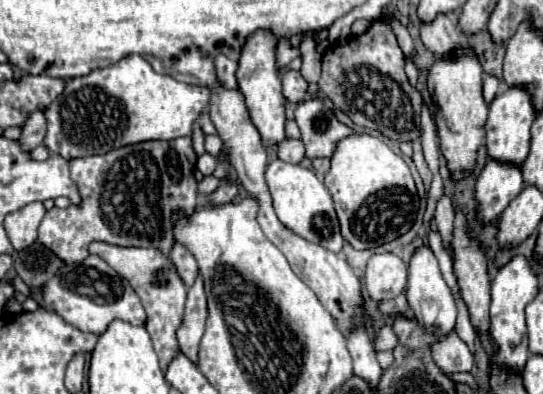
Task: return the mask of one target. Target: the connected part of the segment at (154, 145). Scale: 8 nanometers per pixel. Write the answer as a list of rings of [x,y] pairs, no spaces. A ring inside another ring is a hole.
[[[175,138],[169,142],[151,140],[139,142],[131,146],[123,146],[119,150],[111,150],[101,156],[85,156],[73,158],[71,178],[81,194],[79,204],[69,204],[67,208],[51,208],[47,210],[41,226],[39,226],[39,242],[55,252],[67,264],[81,263],[87,256],[87,246],[95,240],[107,242],[113,246],[135,246],[135,248],[155,248],[161,254],[169,256],[175,238],[173,238],[173,212],[181,212],[183,216],[191,216],[197,206],[197,180],[193,174],[195,168],[195,152],[191,148],[191,138]]]

